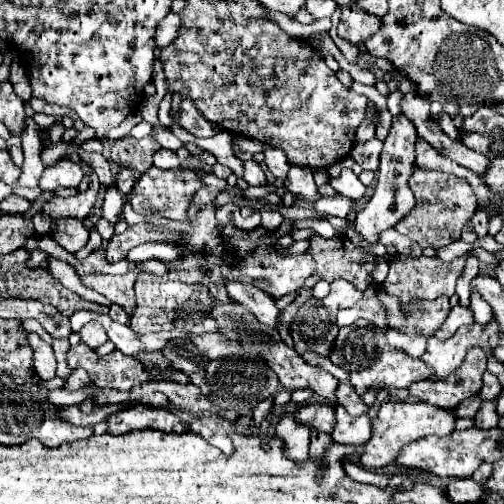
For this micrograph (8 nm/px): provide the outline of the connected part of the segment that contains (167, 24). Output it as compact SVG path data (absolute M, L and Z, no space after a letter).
M176 13L166 15L160 23L158 23L158 31L154 35L154 43L158 43L158 47L154 49L164 49L168 47L176 37L178 37L178 27L180 27L180 17Z

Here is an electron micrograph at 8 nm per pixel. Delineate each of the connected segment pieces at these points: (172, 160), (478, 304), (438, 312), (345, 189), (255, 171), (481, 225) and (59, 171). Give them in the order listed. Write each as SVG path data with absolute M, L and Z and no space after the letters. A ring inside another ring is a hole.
M158 149L154 153L154 167L160 167L160 169L176 169L176 167L180 167L180 159L170 149Z
M472 289L472 295L470 295L470 309L474 311L476 323L488 325L492 321L492 307L480 297L480 293L476 289Z
M376 285L376 295L378 299L382 299L386 311L390 311L388 325L404 331L410 337L416 337L418 333L422 333L424 337L432 337L438 329L438 323L442 323L450 313L450 303L444 295L434 301L414 303L414 307L410 307L410 315L402 315L402 305L394 297L390 297L382 289L382 285Z
M342 169L342 173L338 177L330 177L328 181L334 191L338 191L340 195L346 195L350 199L362 199L366 193L366 187L360 183L360 179L354 175L352 169Z
M246 161L246 163L244 163L244 169L246 169L244 179L246 179L248 185L258 185L258 187L264 187L264 185L266 185L264 171L260 169L258 163L254 163L254 161Z
M476 211L476 213L470 217L470 221L474 223L474 229L476 229L478 237L486 237L486 233L488 233L488 217L486 217L486 213Z
M66 159L66 161L60 161L60 163L44 169L40 187L44 191L54 191L56 187L78 187L82 177L84 177L82 167L78 163Z

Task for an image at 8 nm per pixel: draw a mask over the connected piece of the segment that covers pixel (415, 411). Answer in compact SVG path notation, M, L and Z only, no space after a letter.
M384 401L378 417L372 425L372 437L368 443L362 445L360 461L366 469L384 469L396 465L396 457L406 443L424 439L428 435L446 437L454 431L454 413L428 405L428 403L404 403L404 401Z

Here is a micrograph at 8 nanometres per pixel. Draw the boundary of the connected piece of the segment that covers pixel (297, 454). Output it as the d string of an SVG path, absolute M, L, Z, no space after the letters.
M294 413L280 415L276 423L276 433L286 445L286 455L298 463L308 459L308 445L310 445L310 429L304 423L294 419Z

